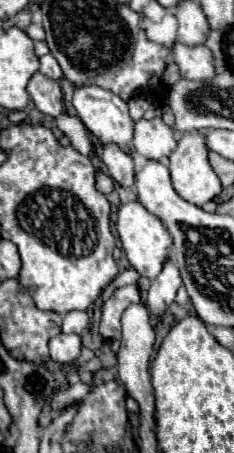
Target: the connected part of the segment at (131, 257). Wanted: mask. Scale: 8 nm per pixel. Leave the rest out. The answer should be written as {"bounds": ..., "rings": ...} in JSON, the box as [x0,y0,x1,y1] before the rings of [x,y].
{"bounds":[117,202,173,280],"rings":[[[127,202],[117,212],[117,232],[119,232],[119,238],[121,238],[129,264],[141,276],[155,280],[159,276],[159,272],[163,270],[165,262],[171,258],[171,250],[173,250],[173,240],[165,228],[165,224],[157,216],[149,214],[139,202]]]}

